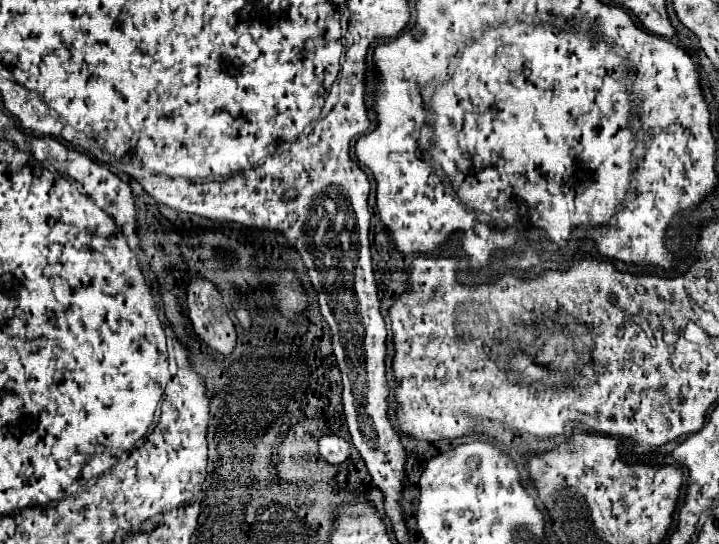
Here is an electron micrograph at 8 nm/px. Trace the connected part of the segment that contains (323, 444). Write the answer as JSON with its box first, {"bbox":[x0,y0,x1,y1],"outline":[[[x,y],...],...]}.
{"bbox":[319,434,349,464],"outline":[[[327,434],[319,440],[319,454],[329,464],[341,464],[349,458],[349,444],[335,434]]]}

